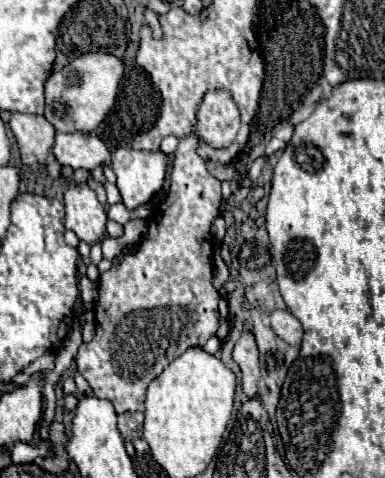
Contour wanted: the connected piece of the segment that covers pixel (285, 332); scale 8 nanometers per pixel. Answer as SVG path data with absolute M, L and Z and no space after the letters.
M274 310L270 314L270 322L272 322L272 330L276 332L276 336L280 336L284 342L292 346L300 346L304 328L298 322L298 318L294 318L288 310Z

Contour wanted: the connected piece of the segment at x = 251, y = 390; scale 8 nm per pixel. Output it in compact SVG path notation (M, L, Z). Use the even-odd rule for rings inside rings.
M244 332L242 338L236 342L234 352L232 352L234 362L238 362L242 370L242 388L248 398L258 396L258 378L260 378L260 368L258 368L258 346L256 338L250 332Z

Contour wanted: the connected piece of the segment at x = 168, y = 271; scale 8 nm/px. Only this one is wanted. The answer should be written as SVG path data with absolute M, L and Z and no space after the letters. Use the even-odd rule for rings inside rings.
M186 136L180 138L178 150L174 152L174 162L172 162L172 174L170 174L170 192L168 192L165 200L159 205L158 212L154 214L154 220L148 221L148 232L146 238L140 242L140 246L132 252L126 254L120 262L116 262L108 272L104 272L104 282L98 282L100 286L100 300L94 308L96 314L96 336L88 342L82 344L74 362L78 366L78 372L86 378L86 382L90 384L94 396L98 398L106 398L114 404L116 412L144 412L144 398L146 398L146 388L148 384L178 356L178 340L180 340L180 332L182 332L182 340L192 340L192 346L204 346L208 338L212 338L218 332L220 326L220 314L218 314L218 290L212 286L212 234L210 227L214 218L220 214L220 204L222 204L222 192L220 192L220 180L214 178L206 166L204 160L196 154L196 146L198 146L198 138L196 136Z

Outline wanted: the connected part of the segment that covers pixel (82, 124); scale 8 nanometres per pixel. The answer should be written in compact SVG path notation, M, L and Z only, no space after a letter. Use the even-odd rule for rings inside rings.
M92 52L76 58L62 72L54 72L46 82L46 112L44 118L56 132L94 132L116 104L124 66L120 58L106 52Z

